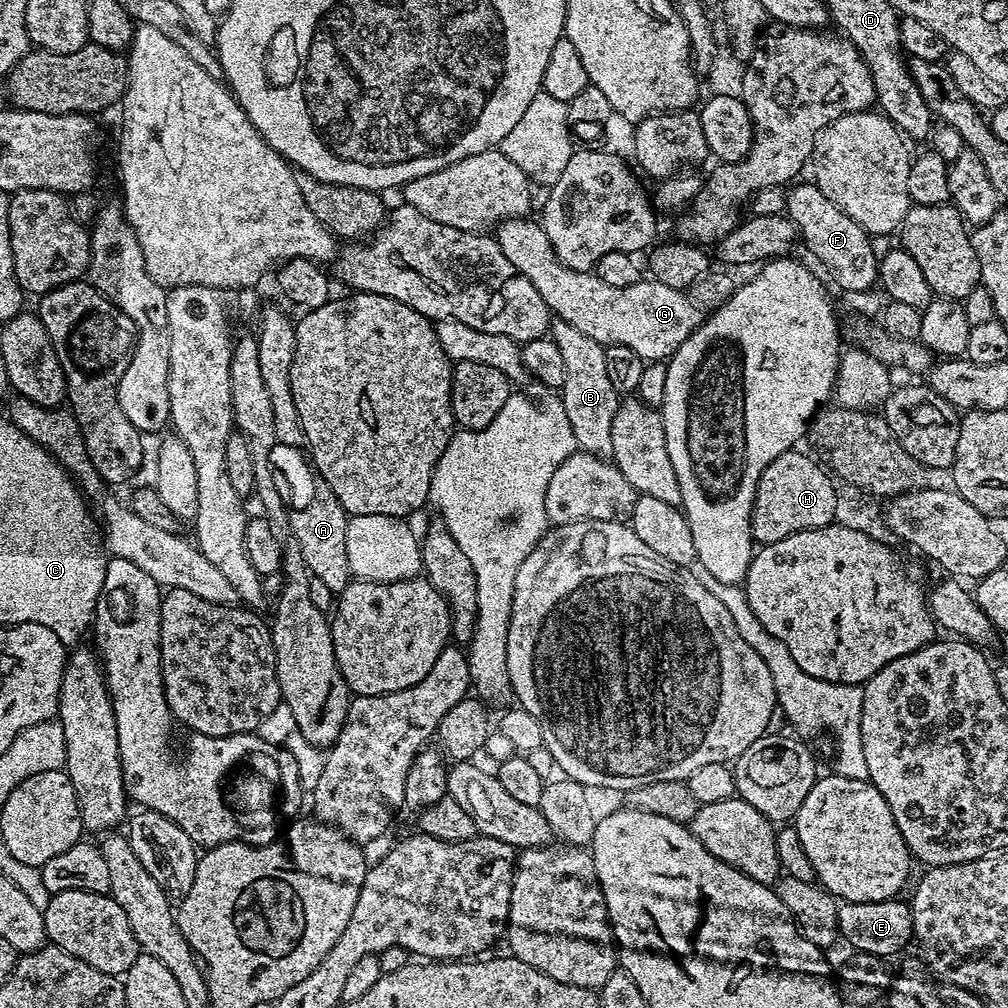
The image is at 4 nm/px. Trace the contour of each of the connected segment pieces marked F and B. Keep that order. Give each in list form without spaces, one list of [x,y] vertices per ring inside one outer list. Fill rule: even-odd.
[[[815,182],[800,183],[793,183],[787,189],[788,207],[786,215],[796,227],[802,244],[808,247],[809,254],[832,275],[833,282],[845,293],[875,289],[878,284],[878,257],[871,249],[872,237],[868,235],[865,228],[858,226],[858,222],[854,222],[854,218],[850,218],[850,214],[838,210],[838,206],[834,206],[834,202],[830,202],[830,198],[826,198],[826,194],[822,194],[822,190],[818,190]]]
[[[558,319],[551,321],[550,338],[558,350],[562,350],[562,358],[566,361],[562,399],[566,418],[570,418],[570,428],[574,430],[577,449],[595,456],[611,457],[611,430],[622,396],[617,392],[614,382],[610,382],[610,373],[606,371],[605,345],[594,342],[594,338],[582,334],[582,330],[574,330],[574,326]]]

